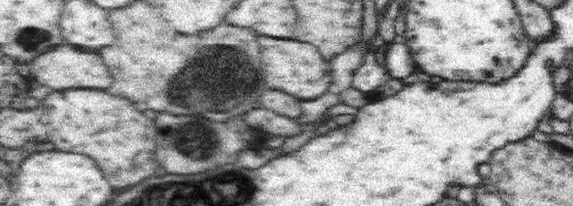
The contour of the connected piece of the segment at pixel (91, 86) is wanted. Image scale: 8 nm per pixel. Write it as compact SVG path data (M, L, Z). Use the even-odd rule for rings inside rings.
M64 44L46 51L37 59L28 63L31 80L37 81L42 86L47 86L53 91L74 90L74 88L86 88L86 90L106 90L110 88L110 72L104 66L102 57L98 53L86 53L76 49L72 45Z

